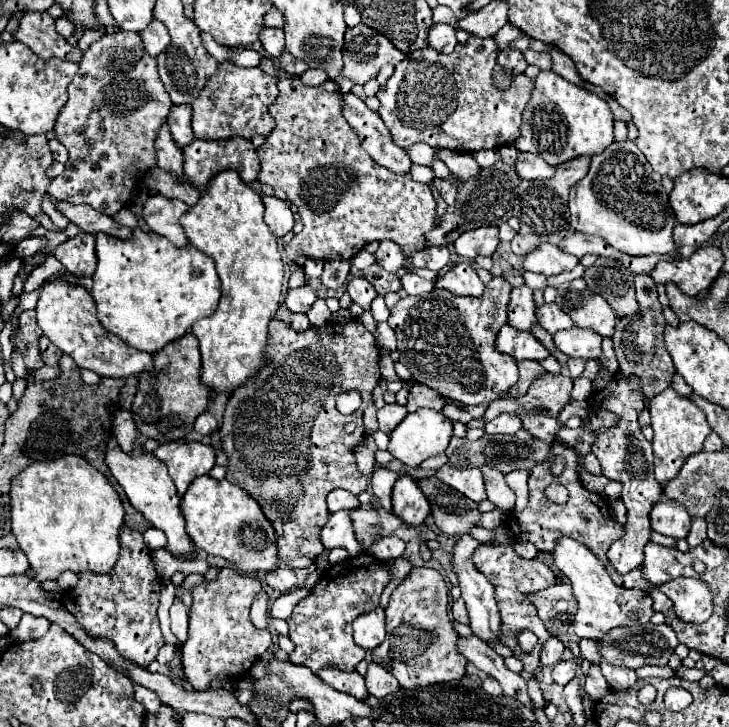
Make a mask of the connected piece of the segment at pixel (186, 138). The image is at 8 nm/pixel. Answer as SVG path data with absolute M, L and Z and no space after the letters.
M190 104L172 106L172 110L168 114L168 126L170 126L172 136L178 142L178 146L186 146L188 142L192 142L194 134L190 128L190 118L192 118L192 106Z

